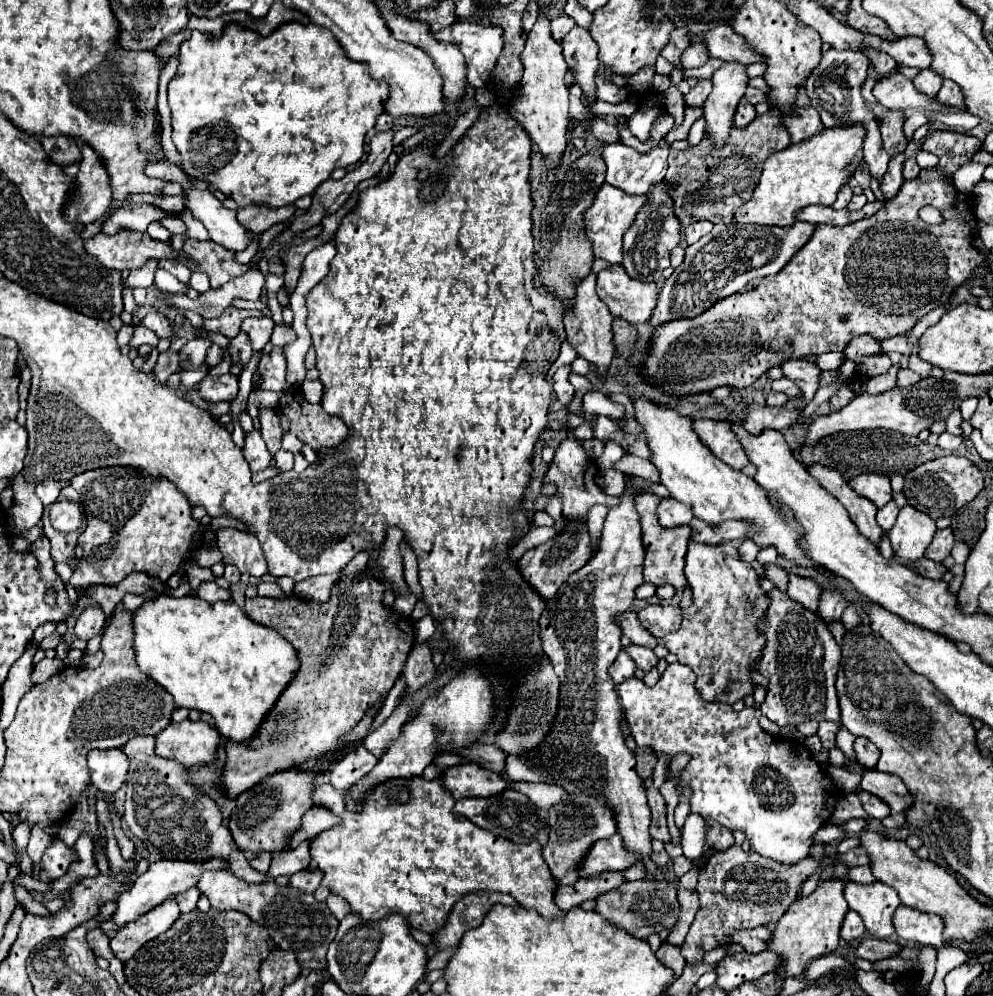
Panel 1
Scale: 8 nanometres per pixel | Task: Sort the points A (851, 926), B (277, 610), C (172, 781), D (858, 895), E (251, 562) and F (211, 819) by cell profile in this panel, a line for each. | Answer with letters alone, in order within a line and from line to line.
A
B
C F
D
E

